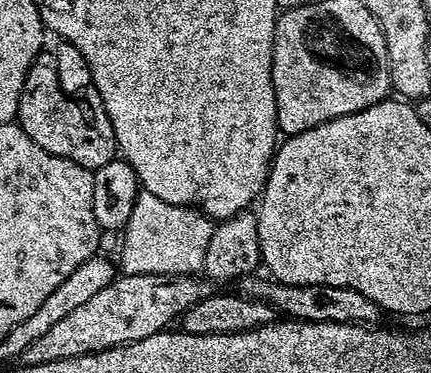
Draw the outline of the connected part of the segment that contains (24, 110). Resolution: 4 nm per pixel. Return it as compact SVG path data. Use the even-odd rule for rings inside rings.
M50 50L40 52L33 66L29 66L29 74L25 74L17 123L41 150L49 150L49 154L69 158L86 168L94 170L116 159L117 145L109 118L98 107L90 108L63 93L59 85L59 60Z

